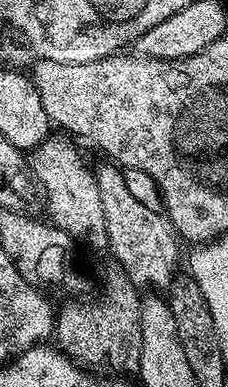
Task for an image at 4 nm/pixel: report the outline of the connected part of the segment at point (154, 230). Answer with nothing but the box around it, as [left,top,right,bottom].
[95,165,179,292]

